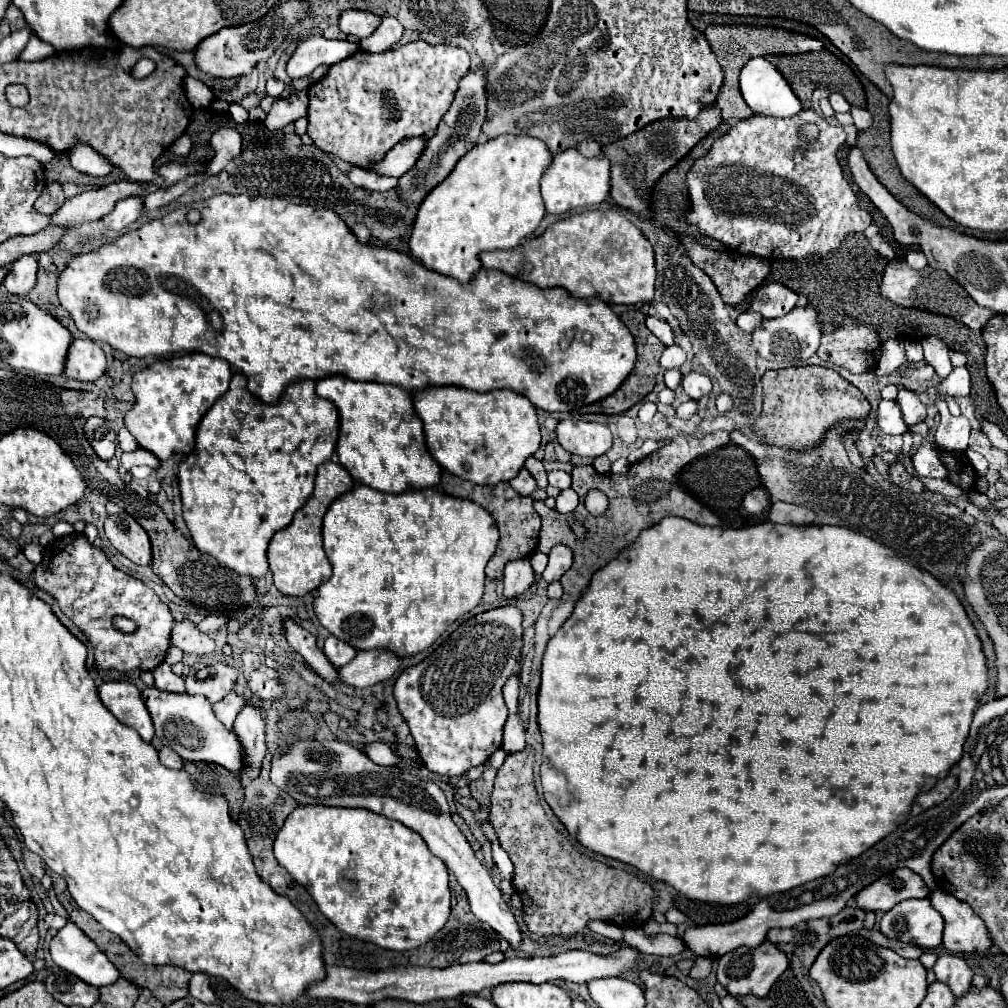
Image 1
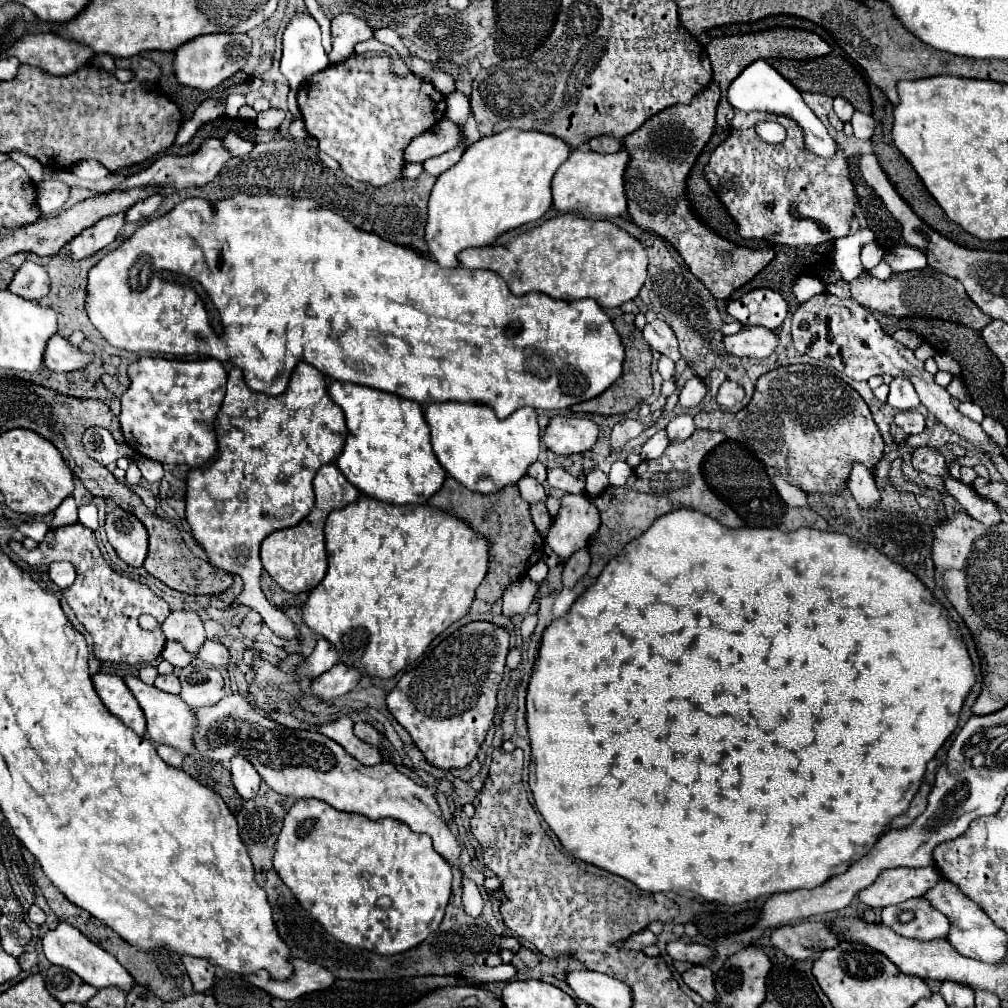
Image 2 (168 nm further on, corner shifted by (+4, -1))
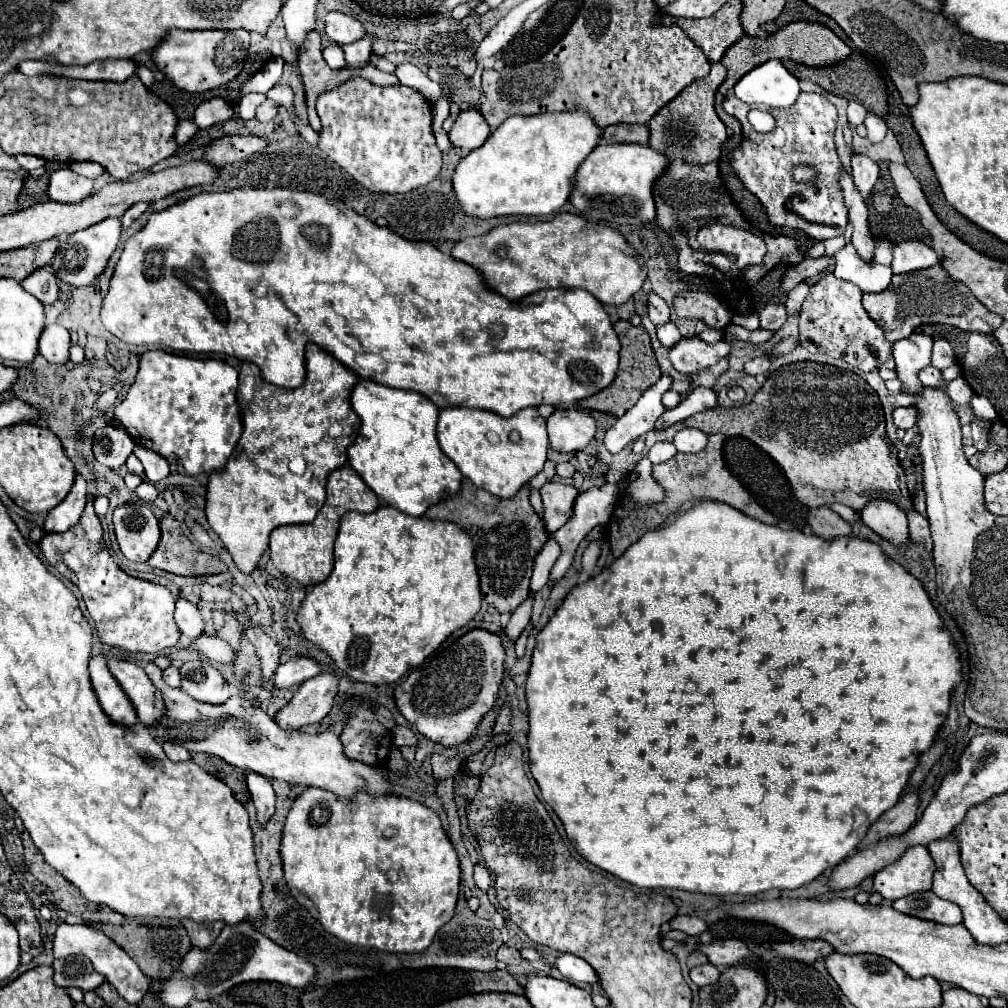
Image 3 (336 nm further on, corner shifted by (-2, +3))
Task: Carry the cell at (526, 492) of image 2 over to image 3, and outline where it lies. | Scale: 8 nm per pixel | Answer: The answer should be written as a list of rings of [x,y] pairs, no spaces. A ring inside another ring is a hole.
[[[547,482],[541,488],[541,496],[543,496],[543,520],[549,532],[559,530],[573,514],[573,504],[577,498],[579,490],[575,486],[567,486],[561,482]]]

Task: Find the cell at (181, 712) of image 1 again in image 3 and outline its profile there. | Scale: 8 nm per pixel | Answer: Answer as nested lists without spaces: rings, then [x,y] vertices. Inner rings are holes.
[[[109,660],[107,668],[131,700],[139,722],[143,722],[147,728],[157,724],[163,716],[163,700],[161,692],[155,690],[143,668],[125,660]]]

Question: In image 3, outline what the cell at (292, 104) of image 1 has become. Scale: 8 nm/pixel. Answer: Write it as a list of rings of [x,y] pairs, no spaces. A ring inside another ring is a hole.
[[[265,100],[259,108],[257,108],[257,120],[261,122],[271,122],[275,116],[277,116],[277,104],[271,102],[271,100]]]

